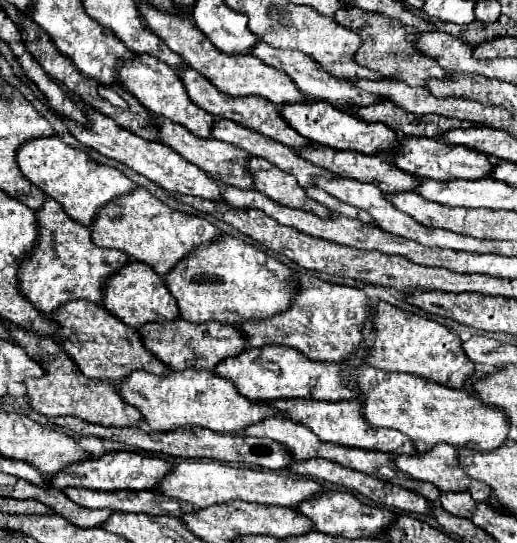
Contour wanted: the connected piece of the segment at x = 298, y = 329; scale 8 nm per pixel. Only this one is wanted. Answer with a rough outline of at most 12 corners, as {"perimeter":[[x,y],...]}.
{"perimeter":[[298,274],[300,294],[268,322],[244,322],[252,348],[350,362],[370,320],[354,286]]}

